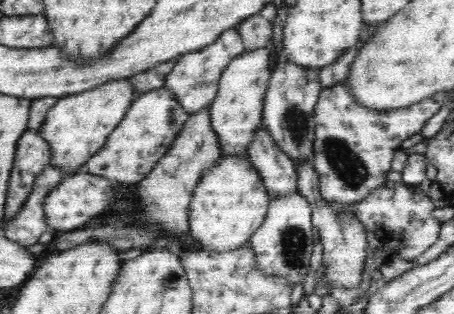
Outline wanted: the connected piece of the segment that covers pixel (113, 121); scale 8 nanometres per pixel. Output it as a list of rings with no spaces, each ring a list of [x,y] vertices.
[[[126,77],[59,98],[39,129],[40,137],[48,142],[51,151],[50,164],[68,175],[84,170],[85,163],[100,151],[100,147],[104,147],[108,135],[124,119],[136,97],[133,85]]]

